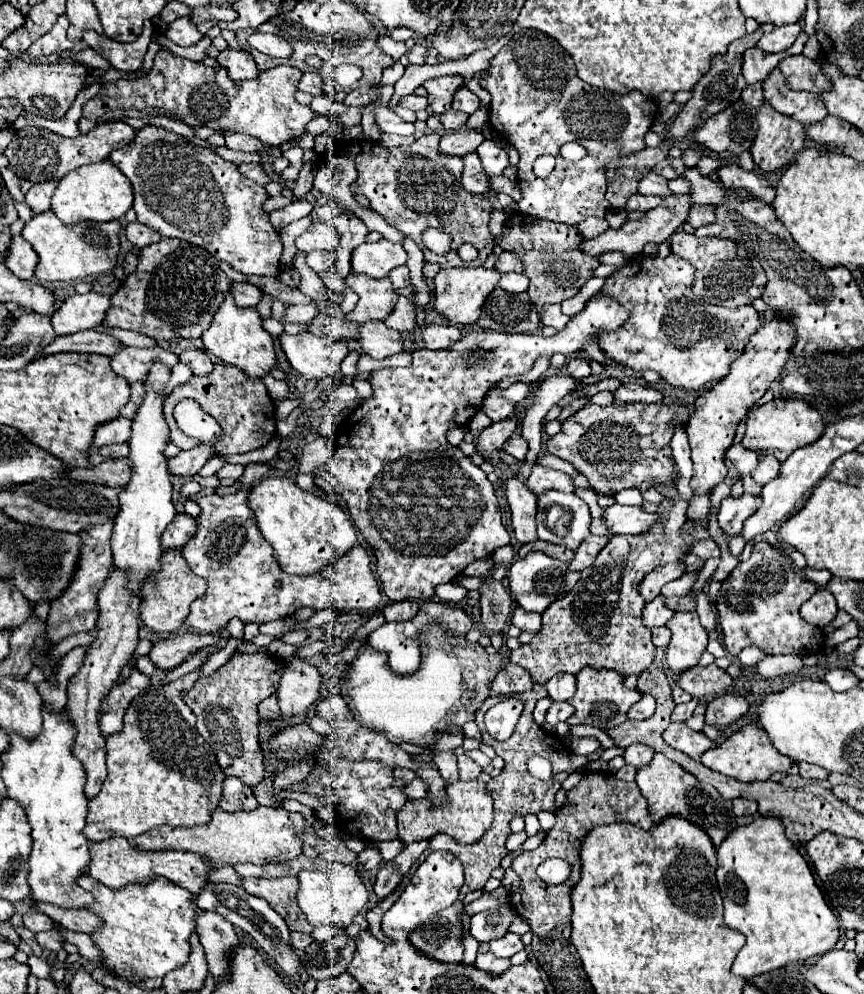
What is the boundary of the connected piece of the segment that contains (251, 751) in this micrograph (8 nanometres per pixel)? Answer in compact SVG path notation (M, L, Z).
M262 652L236 654L214 674L200 678L192 690L182 694L182 700L196 714L196 726L202 738L216 752L218 764L224 768L226 776L236 776L248 786L256 786L264 780L264 752L258 738L258 704L272 696L278 688L282 668L286 662L278 656L268 656Z

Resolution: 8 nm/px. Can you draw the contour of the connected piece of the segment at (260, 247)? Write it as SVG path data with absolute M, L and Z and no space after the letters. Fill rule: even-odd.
M144 126L136 132L136 138L130 146L120 148L110 154L110 160L128 176L134 188L134 210L138 220L148 228L156 230L162 238L178 238L190 244L196 244L208 250L214 258L230 264L234 270L242 274L256 276L272 276L280 274L280 256L282 256L282 240L278 230L270 224L268 212L262 204L268 200L264 186L248 180L238 172L238 166L216 156L208 146L190 144L182 136L168 132L158 126ZM176 144L186 144L192 152L178 148Z

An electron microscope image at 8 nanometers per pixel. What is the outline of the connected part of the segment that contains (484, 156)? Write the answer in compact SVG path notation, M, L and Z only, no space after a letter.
M484 140L482 146L478 146L478 156L480 156L484 172L488 176L500 176L502 170L508 166L506 150L496 146L492 140Z

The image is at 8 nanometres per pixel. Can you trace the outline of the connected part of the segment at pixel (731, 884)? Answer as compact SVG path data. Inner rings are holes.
M758 818L752 824L738 826L716 850L718 856L718 888L724 900L724 922L746 936L746 944L738 952L732 972L744 978L752 978L784 964L804 962L812 956L822 956L834 948L838 942L838 918L824 902L820 888L812 876L812 870L804 856L794 848L794 844L784 834L784 824L776 818Z

